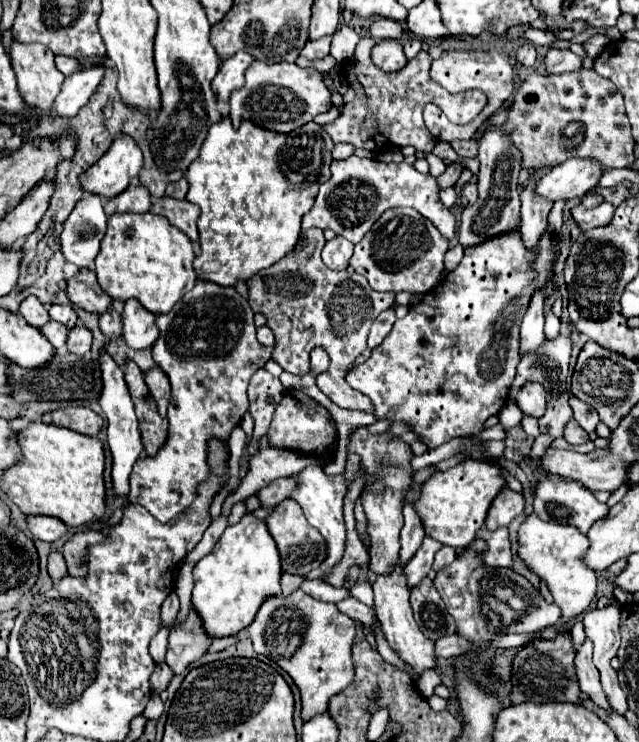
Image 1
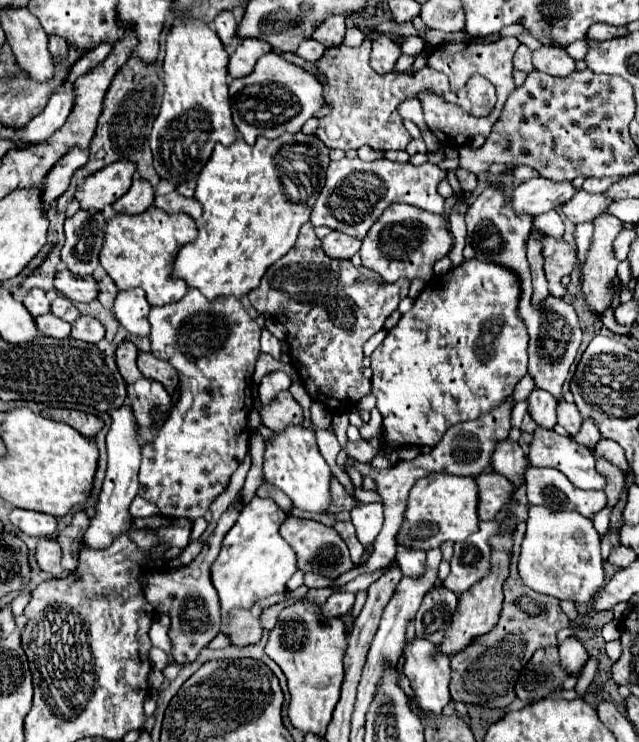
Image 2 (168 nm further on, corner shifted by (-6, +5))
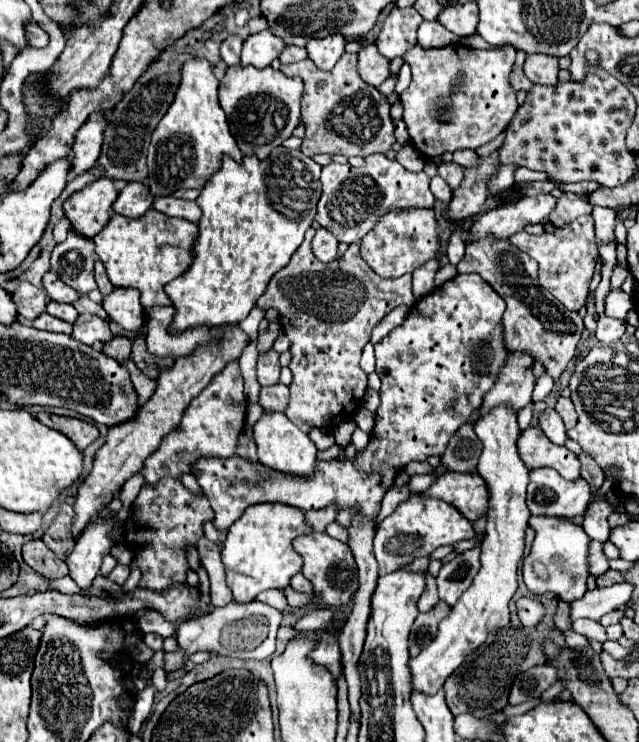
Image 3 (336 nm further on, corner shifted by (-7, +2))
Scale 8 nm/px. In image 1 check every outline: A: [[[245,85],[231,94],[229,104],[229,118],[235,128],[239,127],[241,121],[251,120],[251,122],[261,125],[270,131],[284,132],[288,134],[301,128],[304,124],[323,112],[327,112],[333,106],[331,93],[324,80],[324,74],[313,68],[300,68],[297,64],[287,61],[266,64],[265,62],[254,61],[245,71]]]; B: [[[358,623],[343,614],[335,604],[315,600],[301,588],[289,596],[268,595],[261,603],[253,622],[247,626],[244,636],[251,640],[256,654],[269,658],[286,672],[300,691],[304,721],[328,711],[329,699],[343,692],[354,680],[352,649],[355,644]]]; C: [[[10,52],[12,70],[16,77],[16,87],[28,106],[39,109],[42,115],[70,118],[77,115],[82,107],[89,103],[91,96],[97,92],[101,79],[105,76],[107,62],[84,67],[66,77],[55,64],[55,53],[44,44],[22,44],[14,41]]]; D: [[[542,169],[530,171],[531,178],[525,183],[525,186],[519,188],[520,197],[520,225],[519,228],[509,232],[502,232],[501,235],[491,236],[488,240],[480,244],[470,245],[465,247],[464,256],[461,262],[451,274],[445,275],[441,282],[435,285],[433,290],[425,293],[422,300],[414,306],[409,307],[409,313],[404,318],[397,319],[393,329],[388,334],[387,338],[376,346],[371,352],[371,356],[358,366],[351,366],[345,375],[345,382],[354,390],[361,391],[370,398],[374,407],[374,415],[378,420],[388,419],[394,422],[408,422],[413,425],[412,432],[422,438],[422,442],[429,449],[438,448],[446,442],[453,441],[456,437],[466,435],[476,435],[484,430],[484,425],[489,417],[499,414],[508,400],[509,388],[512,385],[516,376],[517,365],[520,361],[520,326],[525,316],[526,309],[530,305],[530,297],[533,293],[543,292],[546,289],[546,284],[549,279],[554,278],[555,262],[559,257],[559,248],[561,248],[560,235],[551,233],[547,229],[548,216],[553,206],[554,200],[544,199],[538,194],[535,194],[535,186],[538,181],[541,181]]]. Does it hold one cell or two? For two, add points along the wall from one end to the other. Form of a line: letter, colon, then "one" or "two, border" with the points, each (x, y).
A: one
B: one
C: two, border (65, 76), (60, 91), (53, 100), (53, 115)
D: two, border (519, 228), (521, 239), (526, 247), (534, 247), (539, 241), (540, 234), (546, 228)

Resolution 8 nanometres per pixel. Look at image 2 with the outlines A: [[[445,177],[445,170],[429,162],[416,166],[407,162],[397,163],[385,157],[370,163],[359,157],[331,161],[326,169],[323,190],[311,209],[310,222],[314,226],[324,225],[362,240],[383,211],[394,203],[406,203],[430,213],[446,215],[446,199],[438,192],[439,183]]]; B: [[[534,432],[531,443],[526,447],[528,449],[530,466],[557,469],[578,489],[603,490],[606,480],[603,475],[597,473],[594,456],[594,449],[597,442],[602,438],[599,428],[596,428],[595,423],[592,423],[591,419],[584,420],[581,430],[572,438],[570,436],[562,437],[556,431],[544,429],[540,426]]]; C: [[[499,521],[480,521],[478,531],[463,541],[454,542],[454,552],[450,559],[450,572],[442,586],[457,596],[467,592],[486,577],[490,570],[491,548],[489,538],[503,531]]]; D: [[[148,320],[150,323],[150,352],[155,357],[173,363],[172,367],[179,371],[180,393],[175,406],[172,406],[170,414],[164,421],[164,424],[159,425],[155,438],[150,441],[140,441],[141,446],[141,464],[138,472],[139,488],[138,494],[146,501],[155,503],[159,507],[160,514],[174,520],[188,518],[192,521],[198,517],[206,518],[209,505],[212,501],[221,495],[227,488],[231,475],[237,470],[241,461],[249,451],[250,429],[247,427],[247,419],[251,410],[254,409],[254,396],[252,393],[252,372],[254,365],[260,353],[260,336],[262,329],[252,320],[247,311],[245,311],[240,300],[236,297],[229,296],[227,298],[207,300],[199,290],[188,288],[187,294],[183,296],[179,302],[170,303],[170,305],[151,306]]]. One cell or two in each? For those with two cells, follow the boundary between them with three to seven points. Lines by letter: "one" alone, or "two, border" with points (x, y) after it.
A: one
B: two, border (572, 437), (576, 442), (593, 450)
C: one
D: one

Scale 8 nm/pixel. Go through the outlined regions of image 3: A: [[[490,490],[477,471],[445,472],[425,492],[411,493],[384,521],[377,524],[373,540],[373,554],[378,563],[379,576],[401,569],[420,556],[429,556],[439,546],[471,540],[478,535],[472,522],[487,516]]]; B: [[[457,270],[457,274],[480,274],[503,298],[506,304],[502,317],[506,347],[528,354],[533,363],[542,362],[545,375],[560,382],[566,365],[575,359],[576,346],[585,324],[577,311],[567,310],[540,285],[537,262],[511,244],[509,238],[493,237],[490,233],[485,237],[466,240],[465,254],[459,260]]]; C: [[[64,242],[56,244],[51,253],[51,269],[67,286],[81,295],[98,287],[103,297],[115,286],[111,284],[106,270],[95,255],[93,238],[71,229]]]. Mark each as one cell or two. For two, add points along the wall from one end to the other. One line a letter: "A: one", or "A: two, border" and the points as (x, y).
A: two, border (422, 495), (439, 497), (447, 501), (471, 522)
B: one
C: two, border (96, 258), (94, 262), (94, 278), (97, 286)

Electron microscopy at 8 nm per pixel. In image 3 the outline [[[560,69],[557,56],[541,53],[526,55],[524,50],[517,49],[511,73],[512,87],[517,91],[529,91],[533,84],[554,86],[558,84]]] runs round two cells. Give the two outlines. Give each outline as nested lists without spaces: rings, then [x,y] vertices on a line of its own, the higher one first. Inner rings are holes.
[[[517,49],[515,64],[511,73],[511,84],[514,90],[517,91],[529,91],[531,86],[533,86],[533,82],[526,77],[524,72],[526,57],[527,55],[524,53],[524,50]]]
[[[551,54],[527,55],[524,63],[526,77],[533,84],[546,84],[549,86],[558,84],[560,69],[559,59],[557,56],[551,56]]]

